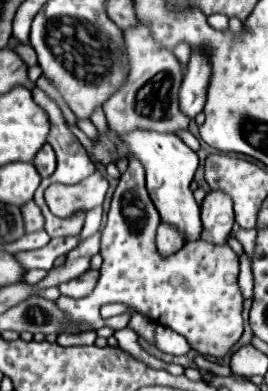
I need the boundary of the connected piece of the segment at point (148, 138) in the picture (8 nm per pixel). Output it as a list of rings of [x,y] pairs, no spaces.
[[[108,131],[106,135],[100,135],[100,141],[94,143],[94,151],[104,165],[116,163],[120,157],[136,155],[146,169],[146,187],[152,203],[160,213],[162,223],[178,227],[184,233],[186,243],[200,239],[202,233],[200,207],[190,191],[190,183],[198,167],[198,155],[178,135],[150,133],[150,131],[134,131],[130,135],[118,135],[114,131]]]

